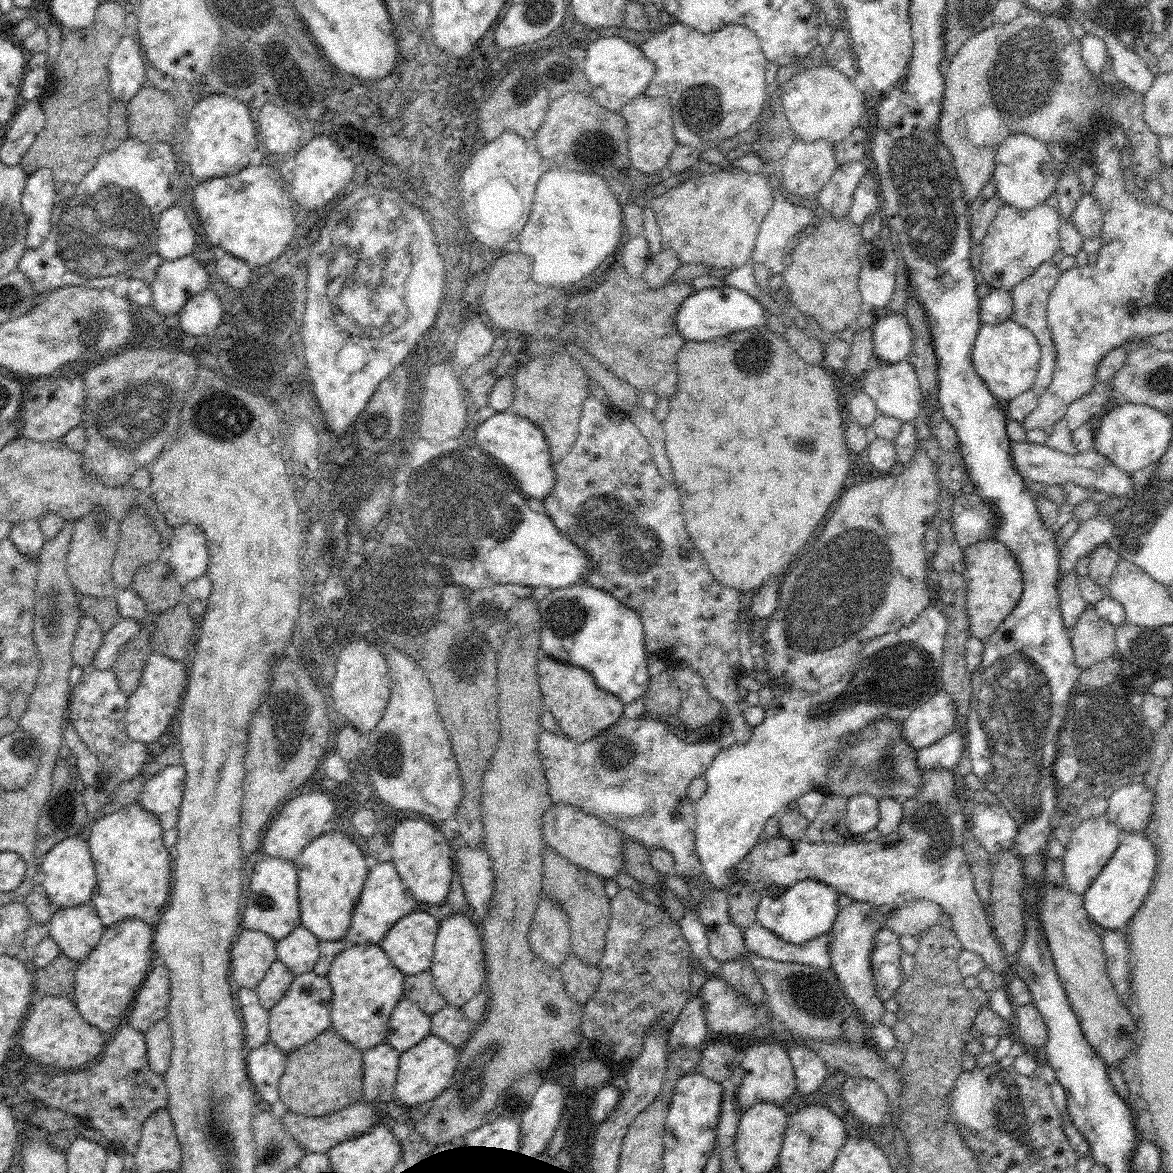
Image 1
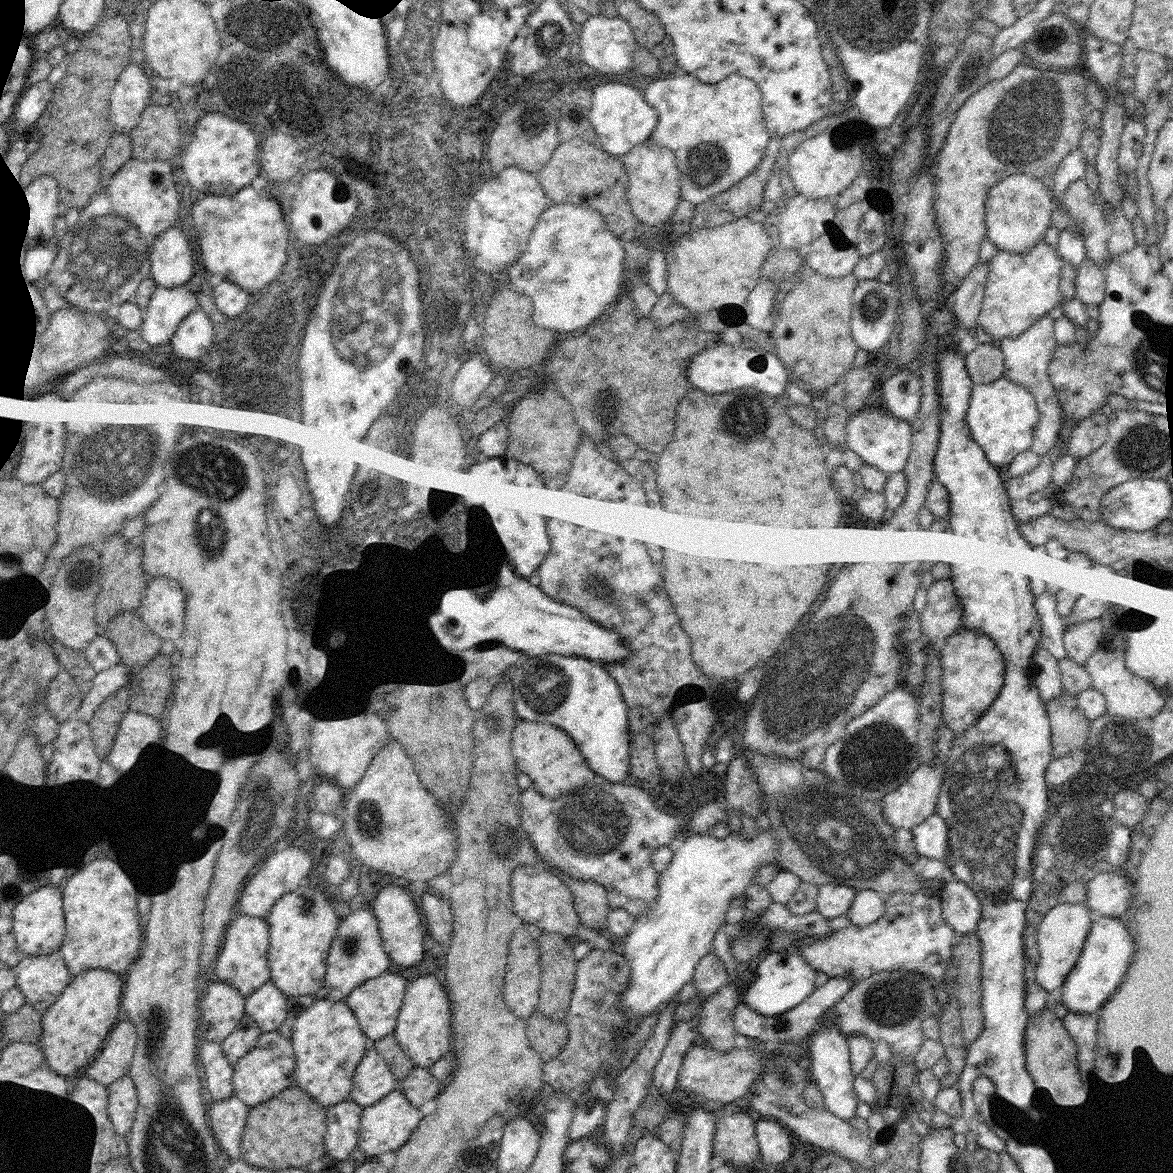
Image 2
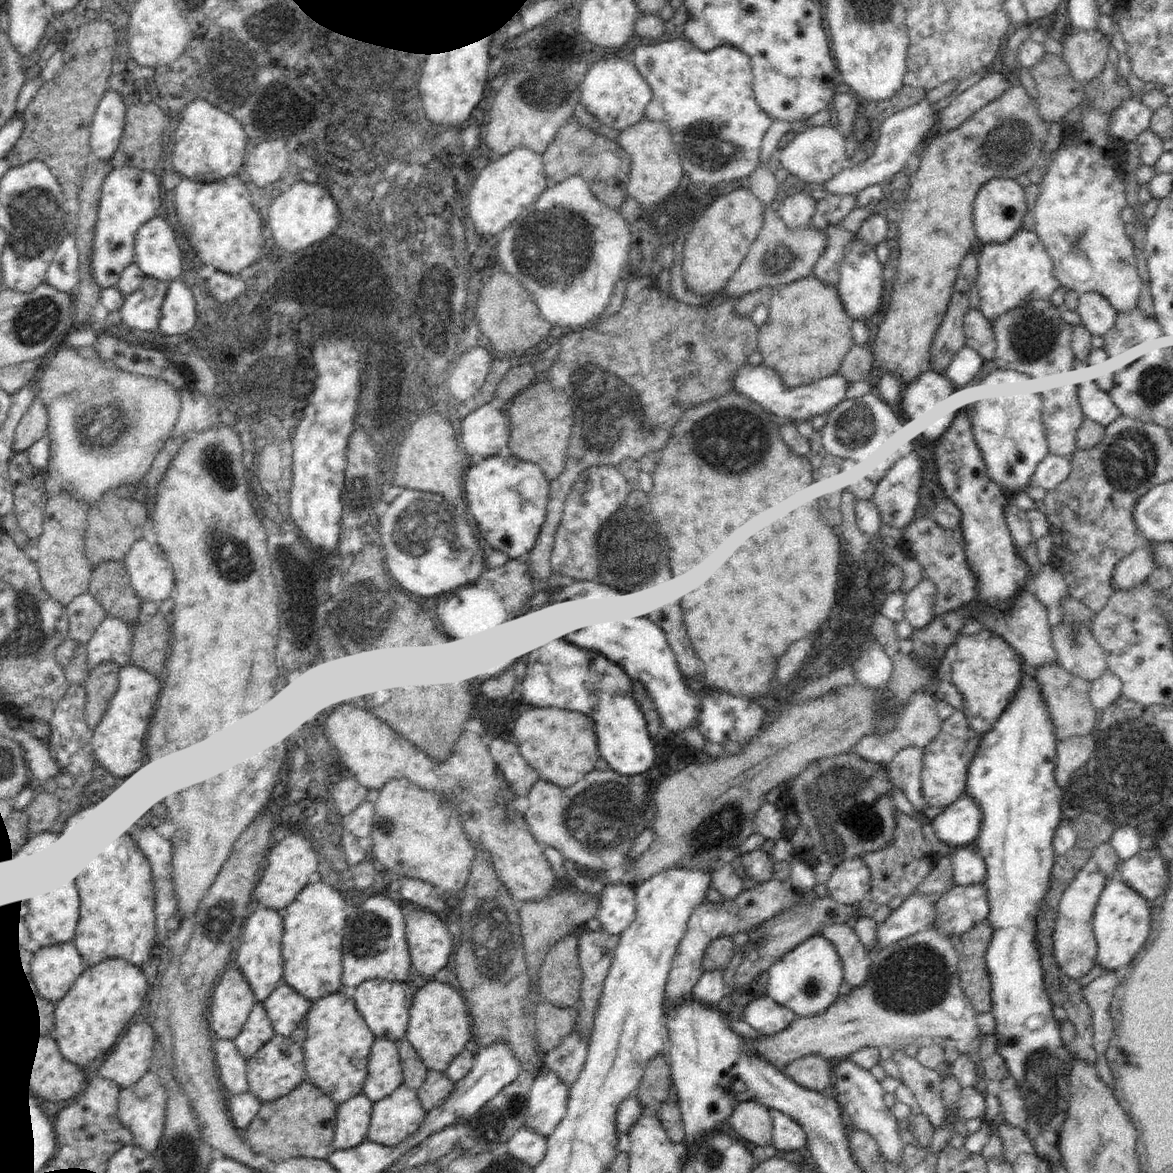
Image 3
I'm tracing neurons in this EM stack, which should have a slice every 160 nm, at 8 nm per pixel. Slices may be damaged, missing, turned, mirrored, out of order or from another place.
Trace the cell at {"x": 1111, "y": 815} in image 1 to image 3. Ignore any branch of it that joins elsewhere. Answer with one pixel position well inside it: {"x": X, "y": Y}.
{"x": 1146, "y": 873}

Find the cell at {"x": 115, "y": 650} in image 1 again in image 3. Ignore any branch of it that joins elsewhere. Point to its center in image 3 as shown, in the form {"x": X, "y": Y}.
{"x": 112, "y": 642}

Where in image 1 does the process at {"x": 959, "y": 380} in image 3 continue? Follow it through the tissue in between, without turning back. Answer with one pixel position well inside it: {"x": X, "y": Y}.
{"x": 996, "y": 308}

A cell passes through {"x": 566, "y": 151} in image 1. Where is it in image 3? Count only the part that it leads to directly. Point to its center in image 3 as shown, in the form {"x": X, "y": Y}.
{"x": 577, "y": 150}

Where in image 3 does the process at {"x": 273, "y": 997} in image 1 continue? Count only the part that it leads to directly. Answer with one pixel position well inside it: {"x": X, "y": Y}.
{"x": 258, "y": 1031}

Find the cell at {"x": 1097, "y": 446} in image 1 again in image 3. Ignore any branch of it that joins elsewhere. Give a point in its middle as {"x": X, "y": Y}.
{"x": 1169, "y": 510}

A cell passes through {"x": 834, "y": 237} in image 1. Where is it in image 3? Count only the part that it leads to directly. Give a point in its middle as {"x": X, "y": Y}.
{"x": 808, "y": 334}

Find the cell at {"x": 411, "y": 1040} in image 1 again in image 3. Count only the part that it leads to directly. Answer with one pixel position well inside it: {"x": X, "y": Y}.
{"x": 384, "y": 1074}

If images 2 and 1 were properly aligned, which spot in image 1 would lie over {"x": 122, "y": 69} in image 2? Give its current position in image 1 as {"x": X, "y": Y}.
{"x": 115, "y": 52}

